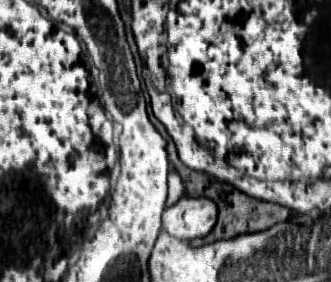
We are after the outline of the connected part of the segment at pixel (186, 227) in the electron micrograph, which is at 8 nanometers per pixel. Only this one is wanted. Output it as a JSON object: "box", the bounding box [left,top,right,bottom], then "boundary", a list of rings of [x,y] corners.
{"box":[162,198,216,240],"boundary":[[[180,198],[162,214],[164,230],[178,240],[204,238],[216,224],[216,206],[206,198]]]}

